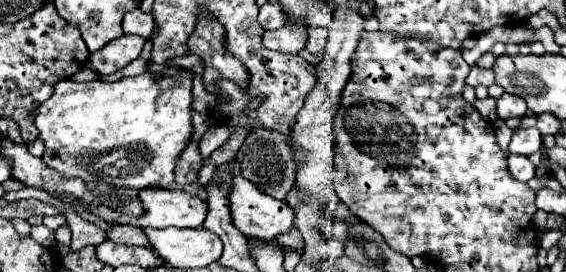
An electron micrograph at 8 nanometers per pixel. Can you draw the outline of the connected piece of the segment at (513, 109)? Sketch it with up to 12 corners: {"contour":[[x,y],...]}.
{"contour":[[518,95],[498,97],[498,117],[524,117],[526,101]]}

